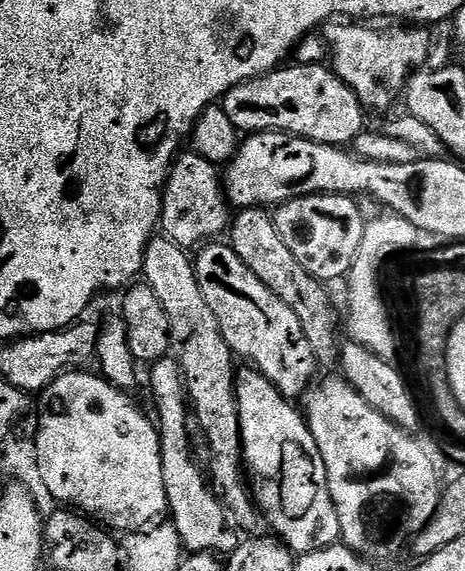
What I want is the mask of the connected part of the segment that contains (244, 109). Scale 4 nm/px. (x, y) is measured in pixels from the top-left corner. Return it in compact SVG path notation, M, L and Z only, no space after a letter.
M294 64L291 68L286 67L279 66L272 72L266 72L263 76L257 76L254 80L226 91L226 95L220 101L220 106L224 114L232 118L232 126L236 126L242 134L287 132L321 144L346 146L353 143L366 126L364 124L366 111L356 98L355 92L327 65L324 67L320 64Z

